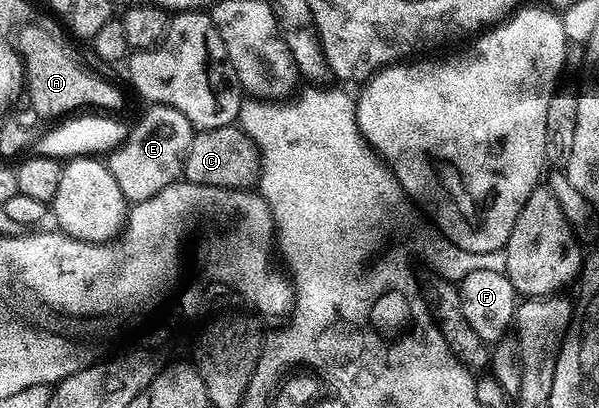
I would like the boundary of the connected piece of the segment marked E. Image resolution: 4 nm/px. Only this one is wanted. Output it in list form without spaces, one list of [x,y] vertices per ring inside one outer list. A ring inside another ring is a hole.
[[[158,105],[146,109],[148,111],[133,123],[122,146],[110,152],[105,159],[109,173],[113,173],[113,181],[121,185],[121,193],[131,205],[153,197],[182,176],[183,158],[187,156],[187,146],[193,134],[185,113]]]

